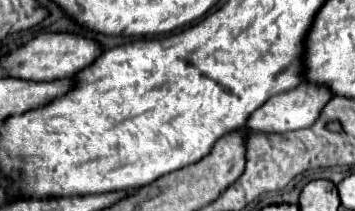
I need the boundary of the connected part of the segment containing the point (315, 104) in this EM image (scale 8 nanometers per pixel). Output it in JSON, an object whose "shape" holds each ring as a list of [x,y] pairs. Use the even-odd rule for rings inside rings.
{"shape":[[[302,83],[286,93],[278,93],[270,97],[266,105],[262,105],[260,109],[256,109],[256,113],[250,115],[250,121],[246,121],[246,127],[252,131],[260,131],[260,133],[286,133],[286,131],[312,127],[314,121],[320,117],[322,109],[326,107],[326,101],[330,101],[332,97],[334,93],[326,85]]]}

